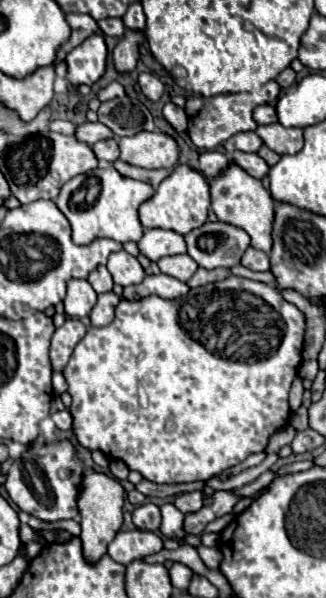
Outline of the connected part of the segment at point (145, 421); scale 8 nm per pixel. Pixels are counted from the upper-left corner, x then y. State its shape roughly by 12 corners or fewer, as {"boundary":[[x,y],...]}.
{"boundary":[[228,276],[120,300],[78,442],[208,480],[290,420],[304,314]]}

